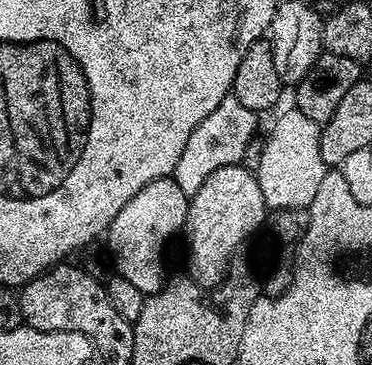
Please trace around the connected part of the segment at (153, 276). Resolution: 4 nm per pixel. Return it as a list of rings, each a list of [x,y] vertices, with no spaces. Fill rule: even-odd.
[[[173,177],[165,179],[154,179],[133,201],[125,204],[125,209],[113,217],[110,227],[105,232],[105,240],[111,246],[111,255],[115,258],[114,270],[121,276],[127,278],[137,289],[141,289],[143,295],[157,293],[163,287],[165,274],[163,275],[163,250],[171,238],[178,236],[183,229],[183,222],[187,220],[187,204],[189,197],[181,193],[181,185]]]

